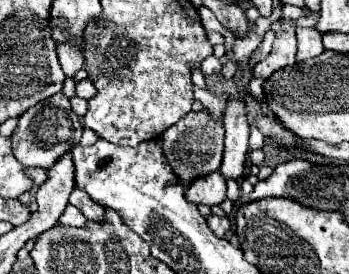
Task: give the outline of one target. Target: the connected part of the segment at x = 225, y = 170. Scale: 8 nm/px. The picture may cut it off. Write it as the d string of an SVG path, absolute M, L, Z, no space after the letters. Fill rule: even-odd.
M242 97L230 99L228 107L224 111L224 159L220 165L220 171L226 179L240 179L244 173L244 163L248 155L248 117L246 117L246 105Z

